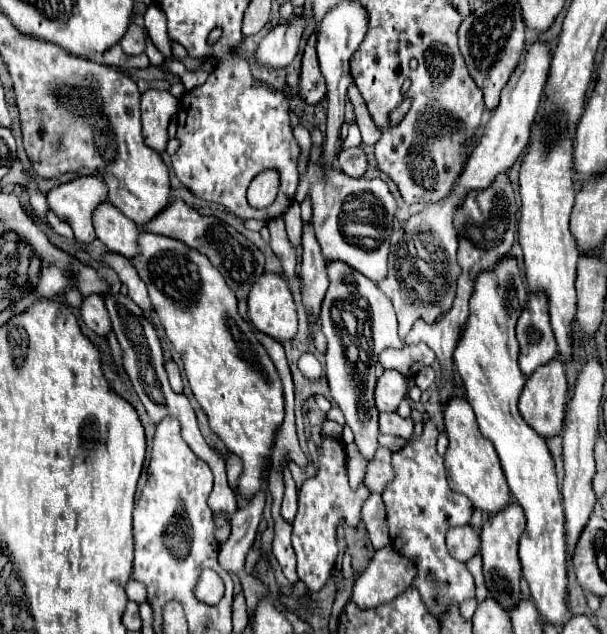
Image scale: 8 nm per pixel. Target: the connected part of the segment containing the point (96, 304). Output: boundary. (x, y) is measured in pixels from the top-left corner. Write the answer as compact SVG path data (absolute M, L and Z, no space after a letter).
M91 294L87 298L83 298L83 306L81 306L81 318L83 322L101 338L107 338L111 334L111 326L109 326L109 314L107 308L103 304L103 298L97 294Z

